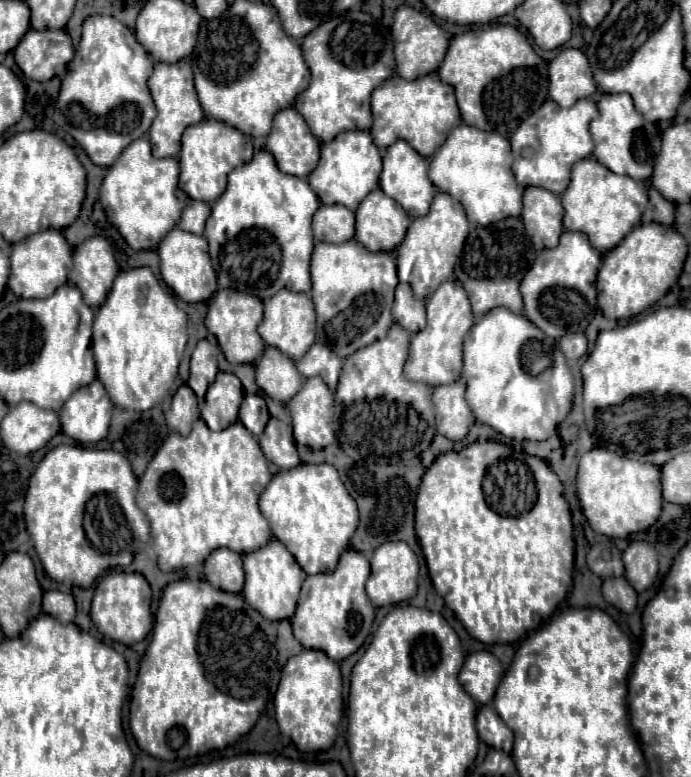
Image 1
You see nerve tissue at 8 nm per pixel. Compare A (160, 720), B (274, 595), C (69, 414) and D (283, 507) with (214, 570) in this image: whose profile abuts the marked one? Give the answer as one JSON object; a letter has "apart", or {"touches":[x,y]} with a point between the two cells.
{"A":{"touches":[217,588]},"B":{"touches":[244,574]},"C":"apart","D":"apart"}

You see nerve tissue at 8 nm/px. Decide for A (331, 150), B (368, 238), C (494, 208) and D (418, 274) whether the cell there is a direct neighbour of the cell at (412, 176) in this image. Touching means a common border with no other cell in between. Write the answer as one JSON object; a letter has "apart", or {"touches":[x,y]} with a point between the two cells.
{"A":{"touches":[382,168]},"B":{"touches":[397,202]},"C":{"touches":[429,176]},"D":{"touches":[429,208]}}

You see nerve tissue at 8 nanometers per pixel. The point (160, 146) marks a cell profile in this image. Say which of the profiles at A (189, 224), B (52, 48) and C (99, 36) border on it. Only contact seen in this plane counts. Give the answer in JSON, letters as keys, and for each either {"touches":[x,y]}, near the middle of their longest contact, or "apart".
{"A":"apart","B":"apart","C":{"touches":[151,98]}}

